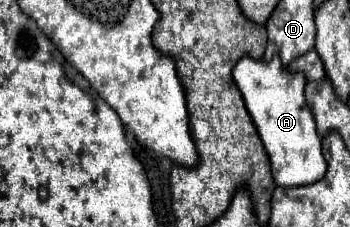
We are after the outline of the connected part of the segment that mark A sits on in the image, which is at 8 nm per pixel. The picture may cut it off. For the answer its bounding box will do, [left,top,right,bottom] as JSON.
[232,56,326,186]

